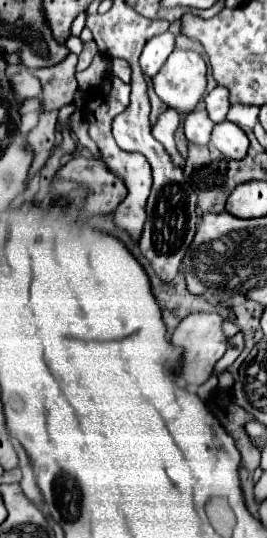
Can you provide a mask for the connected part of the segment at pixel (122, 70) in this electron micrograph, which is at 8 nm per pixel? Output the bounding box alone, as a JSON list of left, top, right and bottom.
[107,59,131,83]

